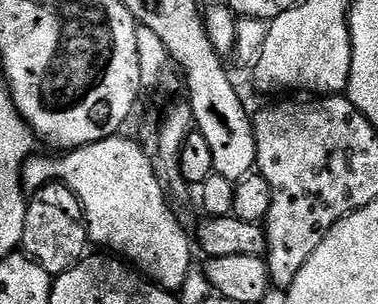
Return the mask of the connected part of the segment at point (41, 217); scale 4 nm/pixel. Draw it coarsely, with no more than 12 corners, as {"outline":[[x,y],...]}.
{"outline":[[72,190],[29,197],[21,251],[53,278],[87,255]]}

